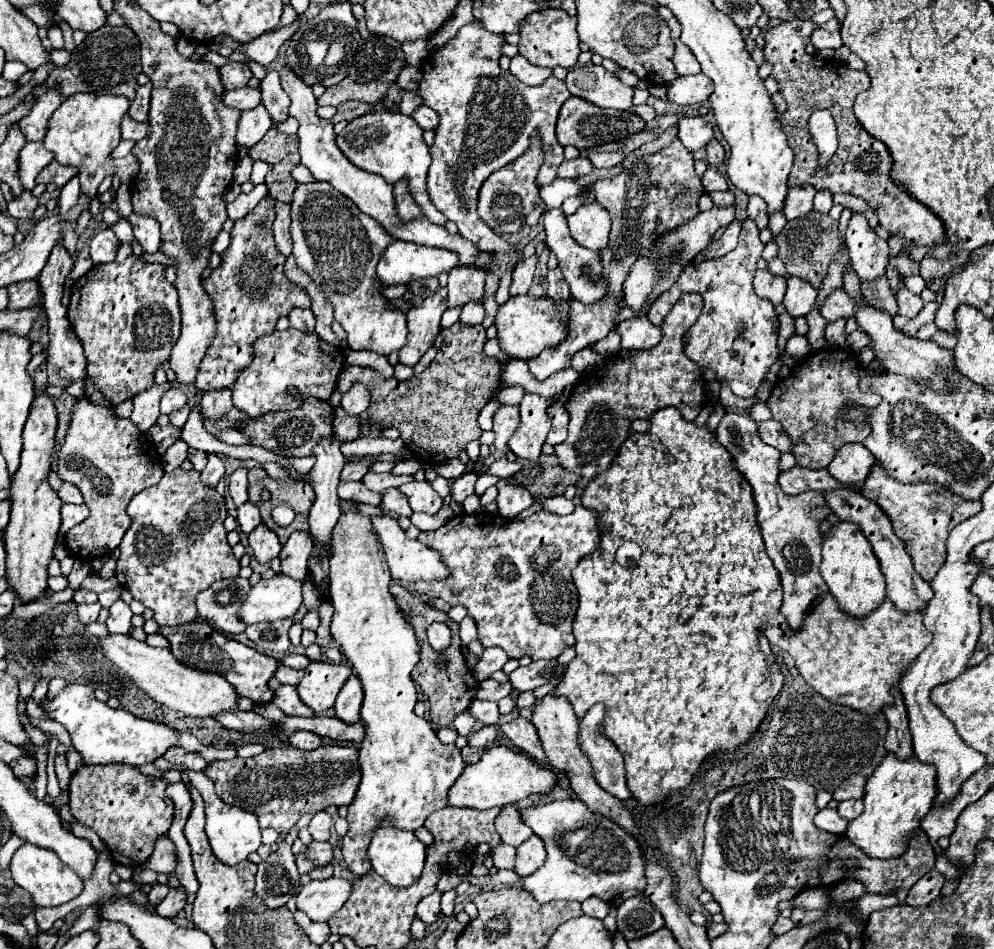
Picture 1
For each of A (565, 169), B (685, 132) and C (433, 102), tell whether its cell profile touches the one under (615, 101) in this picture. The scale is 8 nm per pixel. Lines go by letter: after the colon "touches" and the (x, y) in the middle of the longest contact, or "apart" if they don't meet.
A: apart
B: apart
C: touches (567, 88)

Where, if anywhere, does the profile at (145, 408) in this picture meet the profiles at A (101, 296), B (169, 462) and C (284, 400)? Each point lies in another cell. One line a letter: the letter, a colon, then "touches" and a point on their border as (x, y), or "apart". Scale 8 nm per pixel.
A: touches (143, 391)
B: apart
C: apart

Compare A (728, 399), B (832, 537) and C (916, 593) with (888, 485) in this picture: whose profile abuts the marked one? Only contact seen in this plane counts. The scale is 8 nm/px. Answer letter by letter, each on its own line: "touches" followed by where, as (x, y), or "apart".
A: apart
B: apart
C: touches (896, 535)

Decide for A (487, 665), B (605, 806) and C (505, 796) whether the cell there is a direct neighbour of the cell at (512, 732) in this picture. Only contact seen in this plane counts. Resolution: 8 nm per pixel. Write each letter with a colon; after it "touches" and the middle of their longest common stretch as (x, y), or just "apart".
A: apart
B: touches (540, 742)
C: touches (536, 762)

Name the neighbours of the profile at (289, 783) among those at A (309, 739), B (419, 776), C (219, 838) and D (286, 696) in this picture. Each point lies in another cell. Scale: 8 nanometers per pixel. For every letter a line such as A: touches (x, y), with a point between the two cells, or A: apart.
A: touches (303, 749)
B: touches (360, 778)
C: touches (231, 803)
D: apart

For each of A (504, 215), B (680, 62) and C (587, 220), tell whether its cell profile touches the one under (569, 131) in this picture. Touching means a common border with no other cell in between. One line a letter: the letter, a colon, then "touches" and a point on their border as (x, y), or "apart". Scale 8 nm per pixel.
A: apart
B: apart
C: apart

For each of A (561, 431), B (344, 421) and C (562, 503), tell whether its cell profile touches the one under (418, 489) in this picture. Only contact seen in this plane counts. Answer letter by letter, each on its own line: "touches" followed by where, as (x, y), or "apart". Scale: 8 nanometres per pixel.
A: apart
B: apart
C: apart

